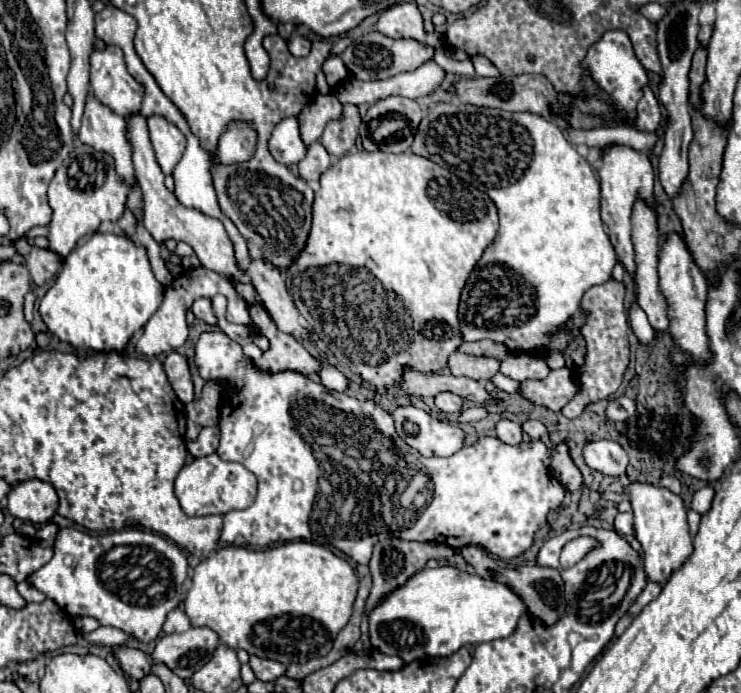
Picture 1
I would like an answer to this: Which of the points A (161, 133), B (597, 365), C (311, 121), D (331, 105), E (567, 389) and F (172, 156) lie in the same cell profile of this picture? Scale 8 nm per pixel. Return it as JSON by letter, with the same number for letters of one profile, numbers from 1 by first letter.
{"A":1,"B":2,"C":3,"D":3,"E":4,"F":1}

